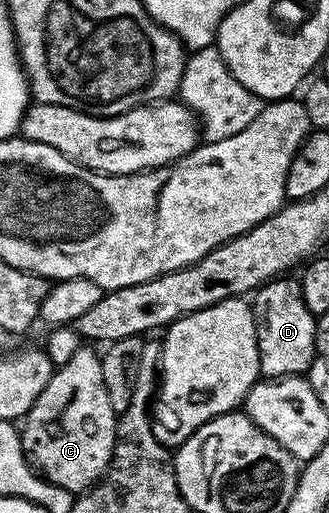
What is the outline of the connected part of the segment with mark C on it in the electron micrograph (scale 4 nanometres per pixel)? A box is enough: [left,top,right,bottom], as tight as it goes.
[20,348,116,492]

